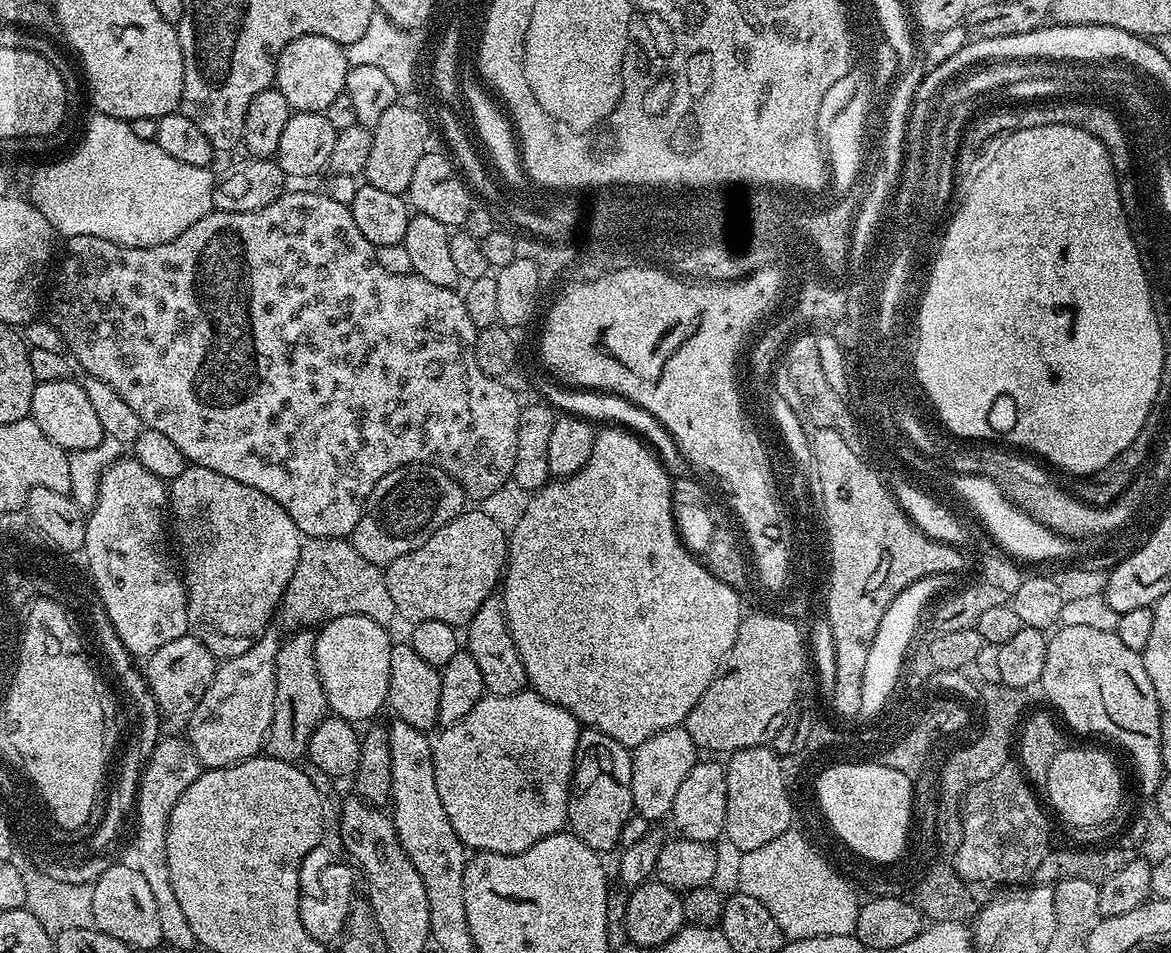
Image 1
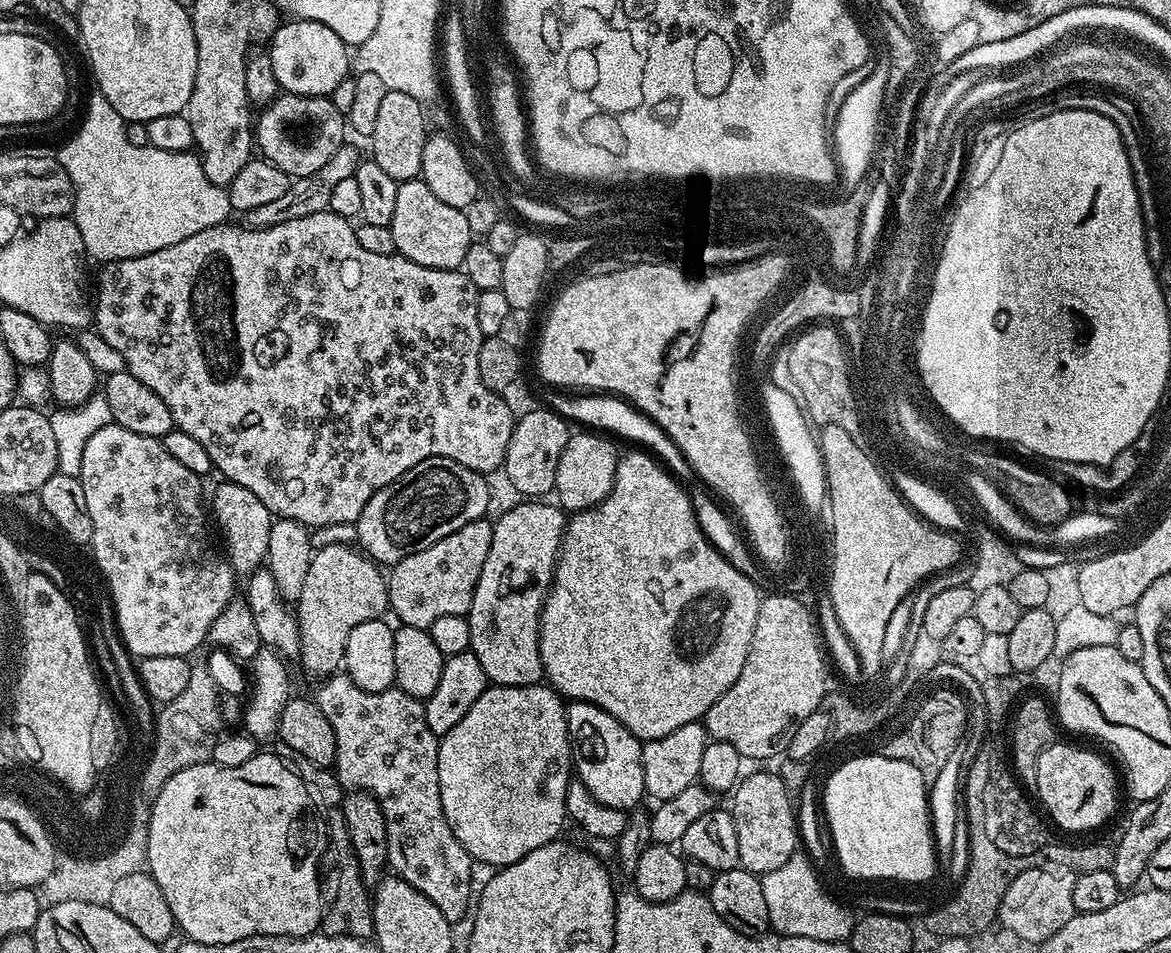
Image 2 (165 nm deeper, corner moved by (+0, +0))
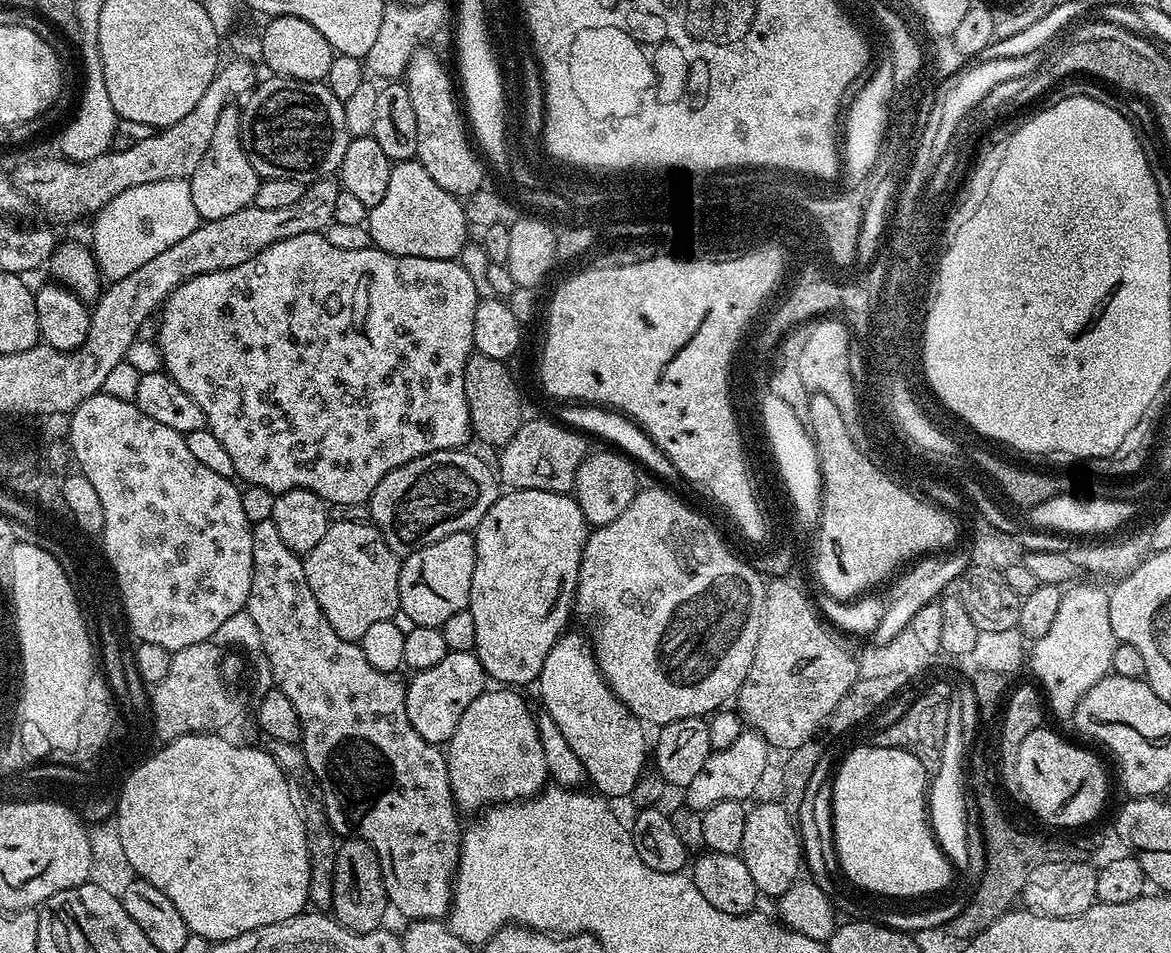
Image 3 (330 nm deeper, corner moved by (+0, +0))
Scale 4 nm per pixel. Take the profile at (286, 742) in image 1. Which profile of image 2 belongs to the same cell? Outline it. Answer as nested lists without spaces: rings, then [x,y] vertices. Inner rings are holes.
[[[347,544],[330,545],[315,549],[310,570],[306,570],[306,582],[302,586],[300,599],[295,601],[294,615],[300,625],[300,654],[298,663],[312,676],[327,678],[341,671],[346,654],[346,638],[354,626],[362,626],[367,620],[378,620],[389,611],[386,576],[375,560],[363,551]]]

